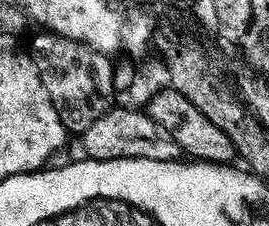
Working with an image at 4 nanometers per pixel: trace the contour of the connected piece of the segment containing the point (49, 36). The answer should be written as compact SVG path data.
M49 30L39 32L42 33L28 45L28 51L40 70L44 90L48 90L48 98L52 98L52 106L56 106L56 114L60 114L60 122L66 127L67 133L81 134L88 130L88 126L92 126L92 122L96 122L96 118L109 112L115 103L115 65L110 64L111 57L107 53L93 48L85 40Z

